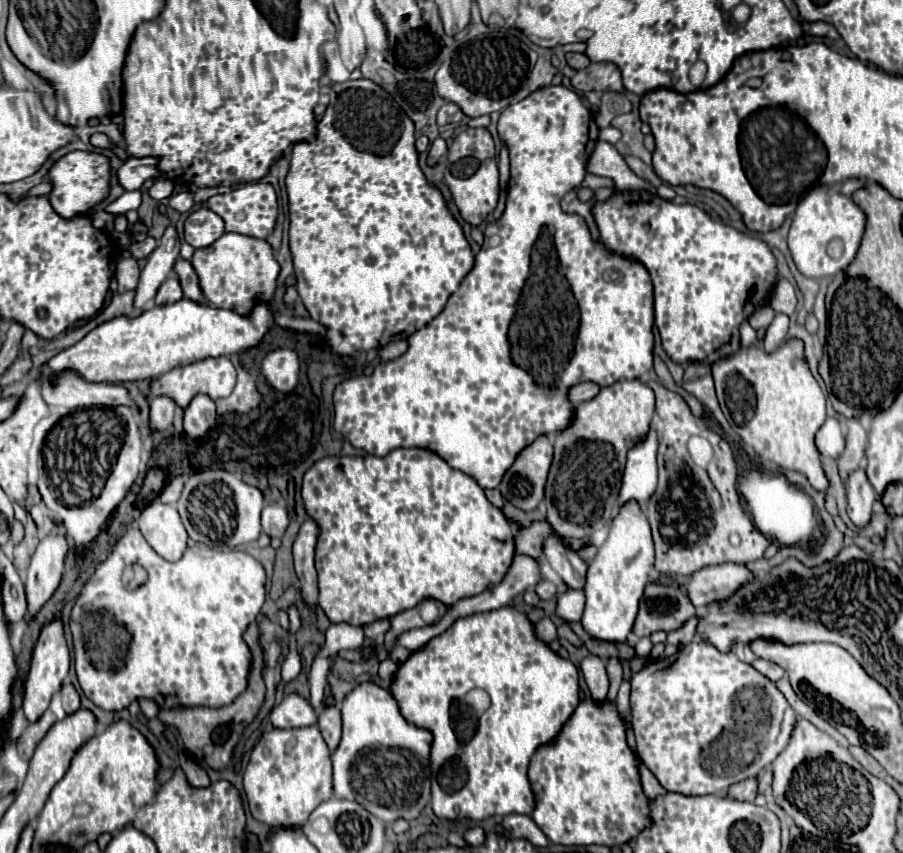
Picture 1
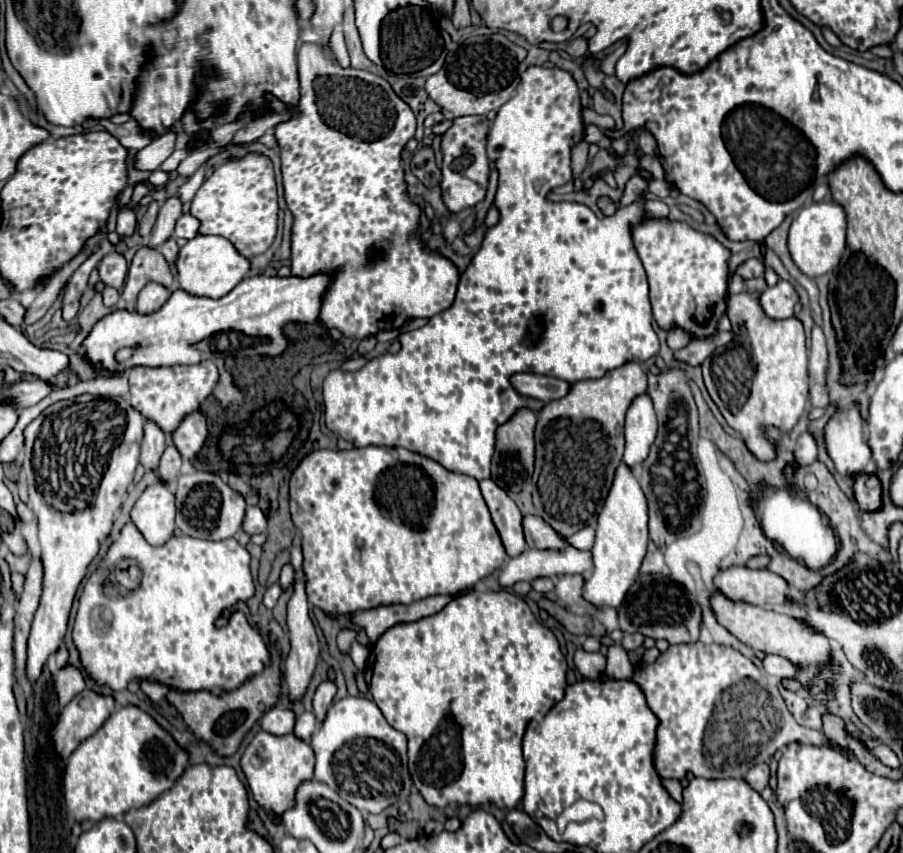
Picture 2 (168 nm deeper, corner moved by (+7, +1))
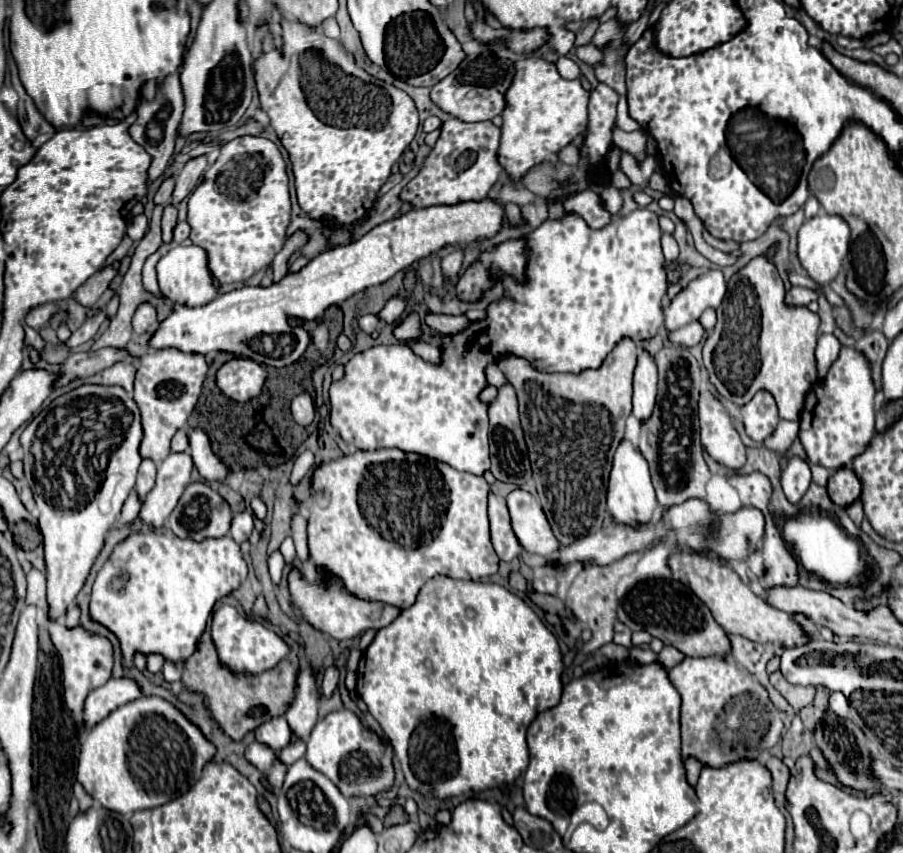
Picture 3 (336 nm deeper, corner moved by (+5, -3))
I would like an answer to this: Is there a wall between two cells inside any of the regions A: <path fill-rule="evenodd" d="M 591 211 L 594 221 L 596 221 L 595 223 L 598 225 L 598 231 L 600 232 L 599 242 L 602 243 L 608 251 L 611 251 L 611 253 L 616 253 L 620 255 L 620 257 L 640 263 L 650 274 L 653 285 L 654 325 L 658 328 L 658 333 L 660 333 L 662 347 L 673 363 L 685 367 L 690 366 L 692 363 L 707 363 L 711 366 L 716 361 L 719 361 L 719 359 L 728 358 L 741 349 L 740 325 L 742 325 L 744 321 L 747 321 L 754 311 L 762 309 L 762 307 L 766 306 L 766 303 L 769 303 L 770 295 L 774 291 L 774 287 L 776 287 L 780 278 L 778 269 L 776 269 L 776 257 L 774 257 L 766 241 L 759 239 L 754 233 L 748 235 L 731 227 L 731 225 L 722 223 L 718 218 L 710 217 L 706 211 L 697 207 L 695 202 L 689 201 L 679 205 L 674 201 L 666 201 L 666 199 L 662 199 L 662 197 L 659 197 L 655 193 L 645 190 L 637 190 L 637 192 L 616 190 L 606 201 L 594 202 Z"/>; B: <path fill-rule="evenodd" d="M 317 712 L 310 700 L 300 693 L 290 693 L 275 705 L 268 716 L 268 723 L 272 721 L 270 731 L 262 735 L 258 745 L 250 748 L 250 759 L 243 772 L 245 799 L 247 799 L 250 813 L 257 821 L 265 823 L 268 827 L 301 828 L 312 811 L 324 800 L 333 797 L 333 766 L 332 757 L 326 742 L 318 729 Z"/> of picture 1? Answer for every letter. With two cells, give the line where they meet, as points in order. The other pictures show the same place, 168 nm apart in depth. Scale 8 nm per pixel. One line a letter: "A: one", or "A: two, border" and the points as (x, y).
A: one
B: two, border (316, 725), (309, 724), (292, 728), (270, 727)

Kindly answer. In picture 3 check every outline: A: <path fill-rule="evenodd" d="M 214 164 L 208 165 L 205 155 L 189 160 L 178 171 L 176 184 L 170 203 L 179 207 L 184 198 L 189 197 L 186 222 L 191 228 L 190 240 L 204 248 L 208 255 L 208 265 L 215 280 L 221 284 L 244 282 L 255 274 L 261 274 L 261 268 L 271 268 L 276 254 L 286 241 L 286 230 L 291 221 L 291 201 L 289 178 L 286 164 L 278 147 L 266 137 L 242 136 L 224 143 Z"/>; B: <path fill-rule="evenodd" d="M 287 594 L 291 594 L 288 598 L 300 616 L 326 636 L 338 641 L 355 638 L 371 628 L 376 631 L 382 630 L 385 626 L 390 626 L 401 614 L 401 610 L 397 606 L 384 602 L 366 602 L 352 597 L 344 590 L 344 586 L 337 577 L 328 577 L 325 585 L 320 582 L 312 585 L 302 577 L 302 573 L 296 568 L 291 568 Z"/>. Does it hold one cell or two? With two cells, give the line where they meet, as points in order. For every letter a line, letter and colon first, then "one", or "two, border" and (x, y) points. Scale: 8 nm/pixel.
A: two, border (208, 165), (204, 169), (200, 180), (187, 196)
B: one

